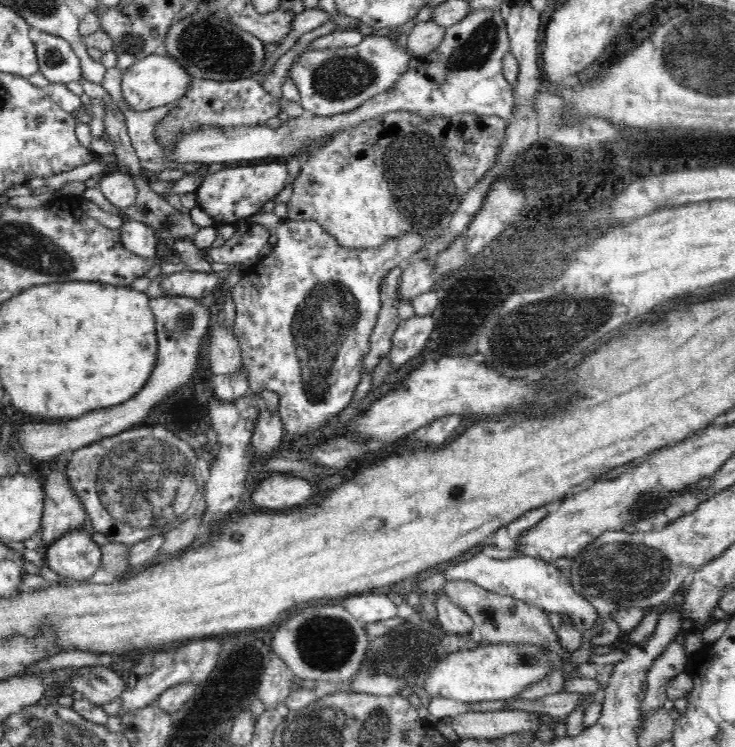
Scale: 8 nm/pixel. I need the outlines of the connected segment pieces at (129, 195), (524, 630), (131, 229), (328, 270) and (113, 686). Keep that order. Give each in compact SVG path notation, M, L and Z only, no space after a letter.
M123 170L115 173L108 173L97 178L97 187L100 188L103 195L119 209L130 208L134 206L137 199L138 187L134 179L128 172Z
M469 580L446 581L439 592L447 594L449 596L448 600L456 603L458 608L461 608L466 614L471 616L476 626L478 626L485 644L517 642L517 644L546 646L552 655L565 660L572 653L567 652L563 646L560 646L558 633L552 627L545 610L540 610L511 596L488 592Z
M130 219L122 224L122 228L118 232L121 234L122 245L130 253L146 259L160 257L160 253L157 250L159 241L154 229L150 226Z
M289 219L283 220L279 227L276 230L276 238L278 241L276 242L275 247L273 248L273 251L270 255L260 258L258 262L252 266L244 273L242 274L242 279L234 288L231 290L231 295L233 298L233 301L235 302L235 325L233 326L233 333L237 336L238 342L240 344L241 354L242 354L242 362L243 366L245 366L245 371L247 372L248 382L249 382L249 390L251 394L258 394L260 390L274 390L274 392L278 393L279 396L279 415L281 416L281 421L283 424L283 429L286 430L288 433L288 436L290 436L290 440L292 442L296 442L296 440L300 440L300 438L304 438L306 434L312 434L314 430L320 430L328 420L332 420L336 414L339 412L342 412L348 404L352 401L352 395L354 394L354 391L356 390L356 386L358 386L358 383L360 380L362 380L362 360L368 356L368 350L370 350L370 335L372 334L372 331L374 330L379 312L381 311L381 308L384 306L380 302L380 292L381 292L381 284L382 280L386 278L386 274L390 273L390 270L394 270L393 268L400 267L401 262L406 262L412 254L420 253L420 250L428 244L428 240L432 238L432 234L430 235L420 235L419 233L414 234L412 232L411 234L406 234L405 236L391 239L390 241L387 241L382 247L371 249L371 250L354 250L354 249L348 249L346 247L342 247L336 243L336 239L332 237L332 235L328 234L328 232L323 230L322 226L319 226L316 222L313 221L292 221Z
M98 664L96 666L88 666L74 670L72 676L70 676L70 680L66 682L65 687L74 688L76 692L82 693L86 702L92 703L94 706L102 707L112 702L112 700L121 697L123 692L127 690L127 683L112 668L106 668Z

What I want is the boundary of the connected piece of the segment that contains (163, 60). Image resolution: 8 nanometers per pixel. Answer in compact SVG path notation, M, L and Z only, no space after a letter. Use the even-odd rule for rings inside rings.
M163 51L150 54L142 60L135 62L128 70L123 72L121 80L121 96L127 108L145 112L160 106L176 104L188 90L192 80L184 67Z

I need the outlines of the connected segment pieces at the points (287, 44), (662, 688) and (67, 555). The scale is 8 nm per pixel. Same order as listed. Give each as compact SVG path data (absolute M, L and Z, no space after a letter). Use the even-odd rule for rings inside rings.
M305 8L295 15L292 26L290 26L290 32L280 41L276 50L264 62L261 72L270 73L275 62L295 45L302 34L306 34L306 32L310 32L330 21L330 15L318 8Z
M684 630L665 648L665 651L655 658L649 668L646 680L646 691L642 700L642 720L648 719L655 710L665 705L668 699L668 683L674 676L686 670L687 659L684 651Z
M88 526L56 538L46 546L43 555L50 570L67 580L80 582L92 578L102 558L101 546L93 541Z

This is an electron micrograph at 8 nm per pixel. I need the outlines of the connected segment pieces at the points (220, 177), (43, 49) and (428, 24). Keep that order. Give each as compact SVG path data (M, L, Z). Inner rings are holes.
M286 163L234 166L211 173L196 189L198 207L212 217L215 225L239 225L256 215L268 200L274 199L286 186Z
M41 34L35 43L40 74L43 74L52 84L68 84L79 80L82 69L79 57L73 51L71 44L52 34Z
M430 20L417 23L408 33L405 49L414 57L433 52L444 38L446 29Z

